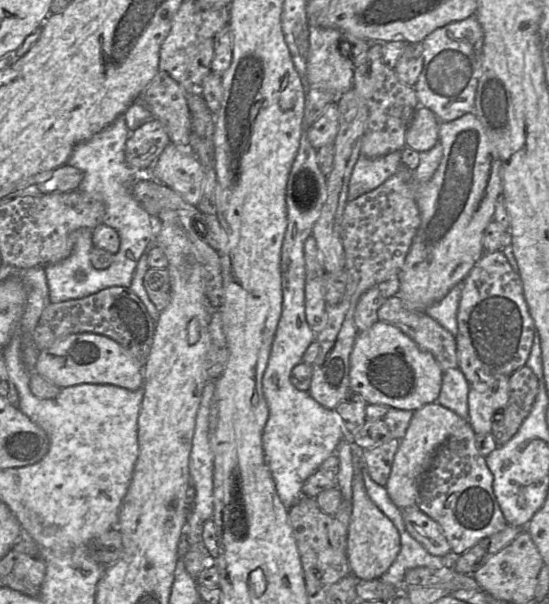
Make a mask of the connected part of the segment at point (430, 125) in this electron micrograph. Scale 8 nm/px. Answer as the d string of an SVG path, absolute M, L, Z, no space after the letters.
M419 105L406 131L406 146L418 153L433 148L440 140L439 123L430 109Z

